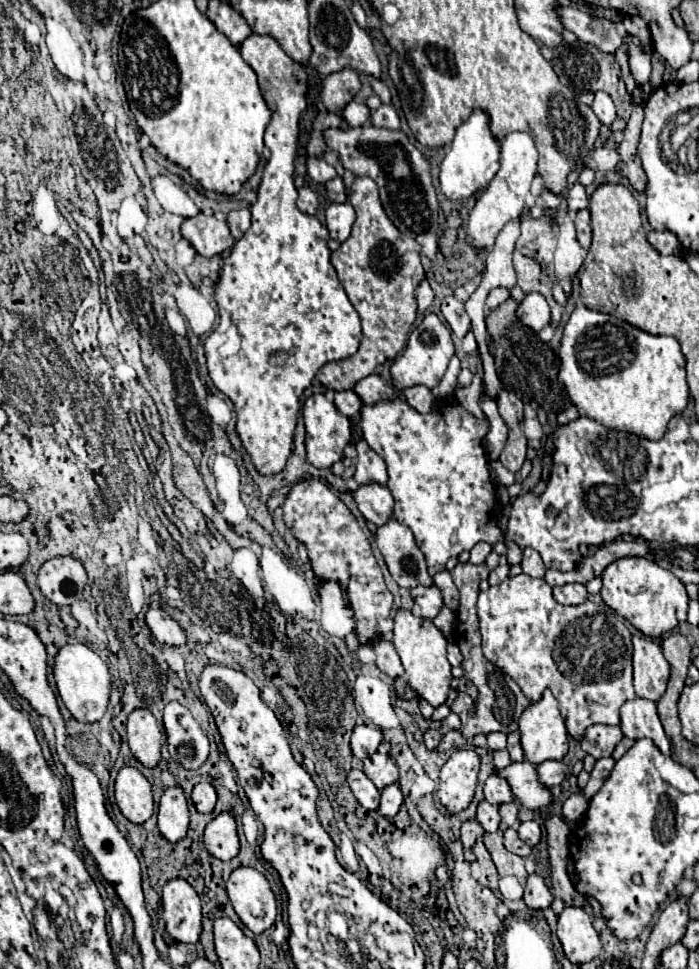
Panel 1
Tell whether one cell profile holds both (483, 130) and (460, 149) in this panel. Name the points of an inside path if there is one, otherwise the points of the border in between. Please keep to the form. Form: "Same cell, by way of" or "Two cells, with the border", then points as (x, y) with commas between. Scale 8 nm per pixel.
Same cell, by way of (474, 144)

